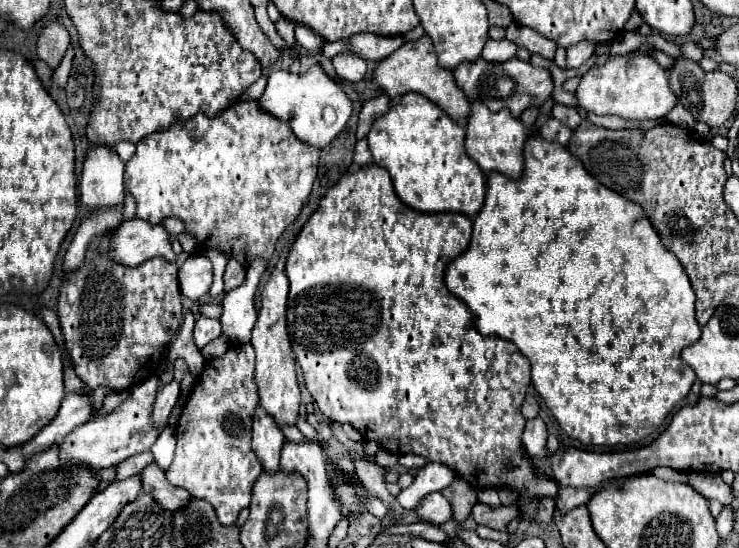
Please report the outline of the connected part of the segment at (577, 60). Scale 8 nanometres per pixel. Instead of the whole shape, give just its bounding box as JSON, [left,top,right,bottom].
[567,42,597,68]

